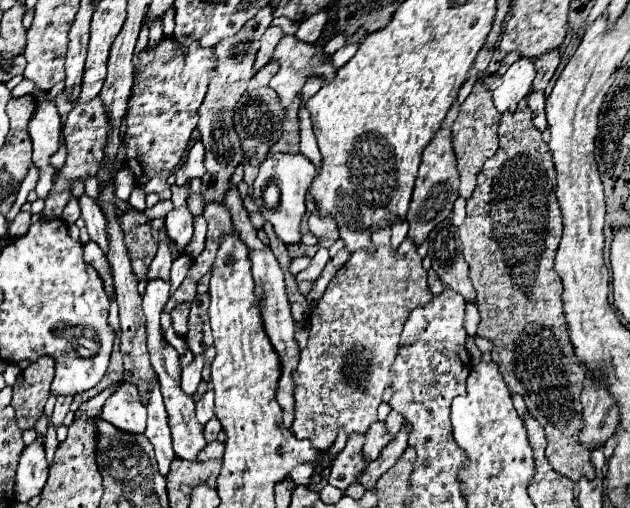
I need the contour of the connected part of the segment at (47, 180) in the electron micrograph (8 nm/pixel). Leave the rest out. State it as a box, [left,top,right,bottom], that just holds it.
[29,100,61,200]

